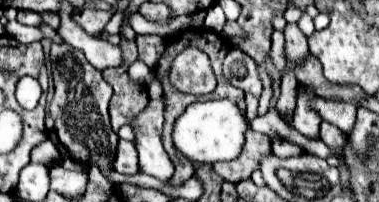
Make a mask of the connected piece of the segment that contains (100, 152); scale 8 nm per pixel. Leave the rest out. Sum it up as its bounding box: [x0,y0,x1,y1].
[49,43,119,169]

